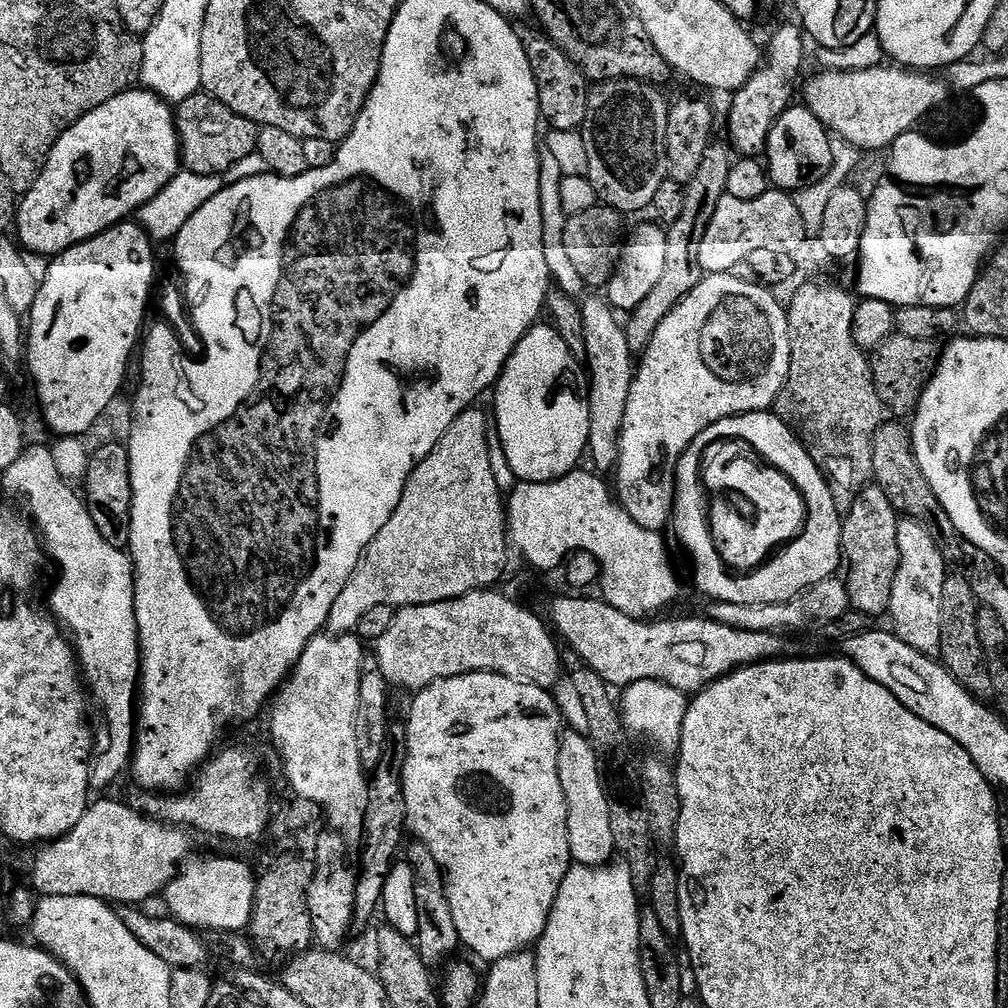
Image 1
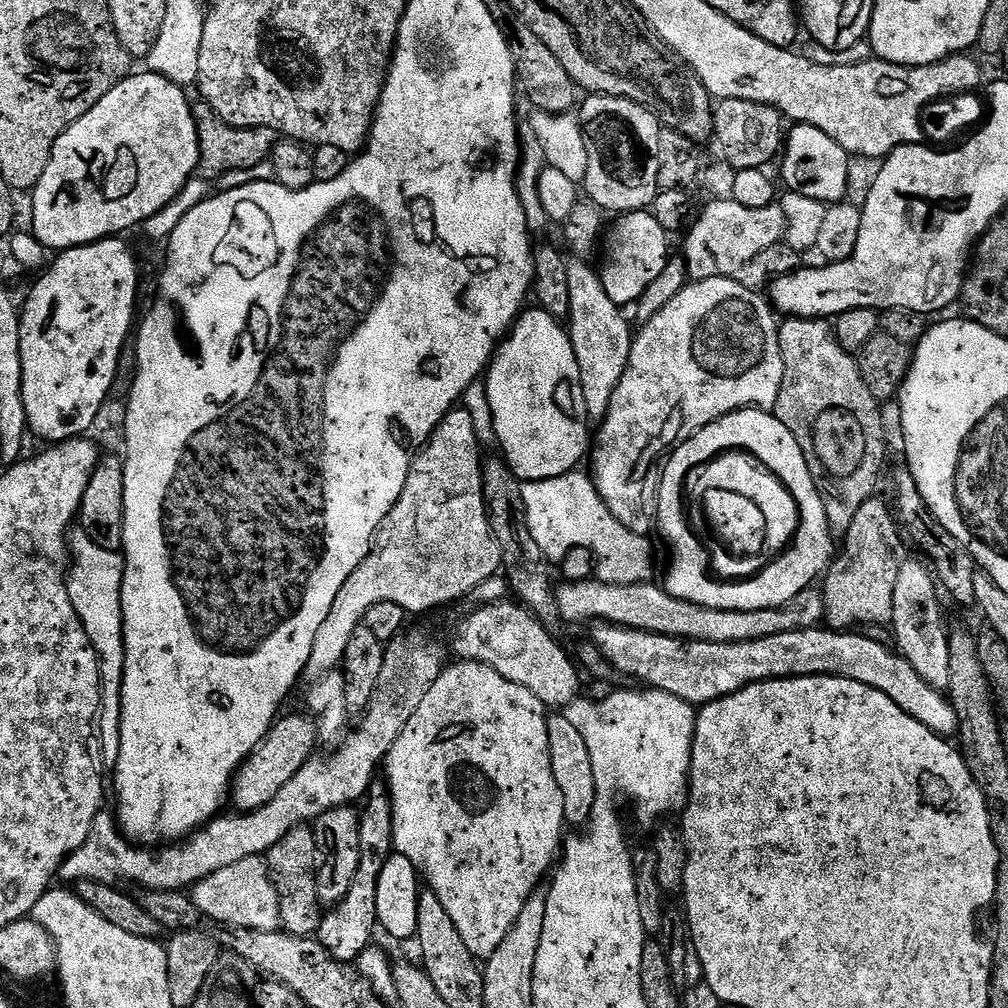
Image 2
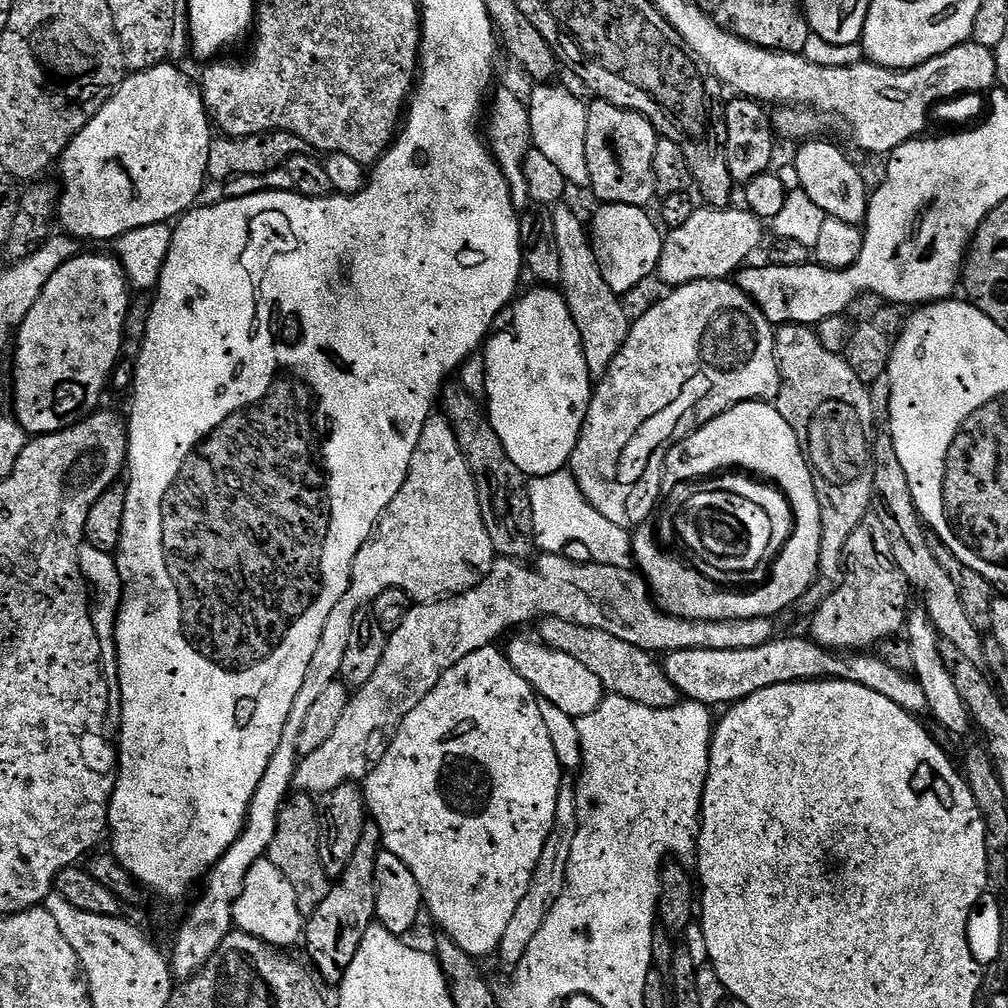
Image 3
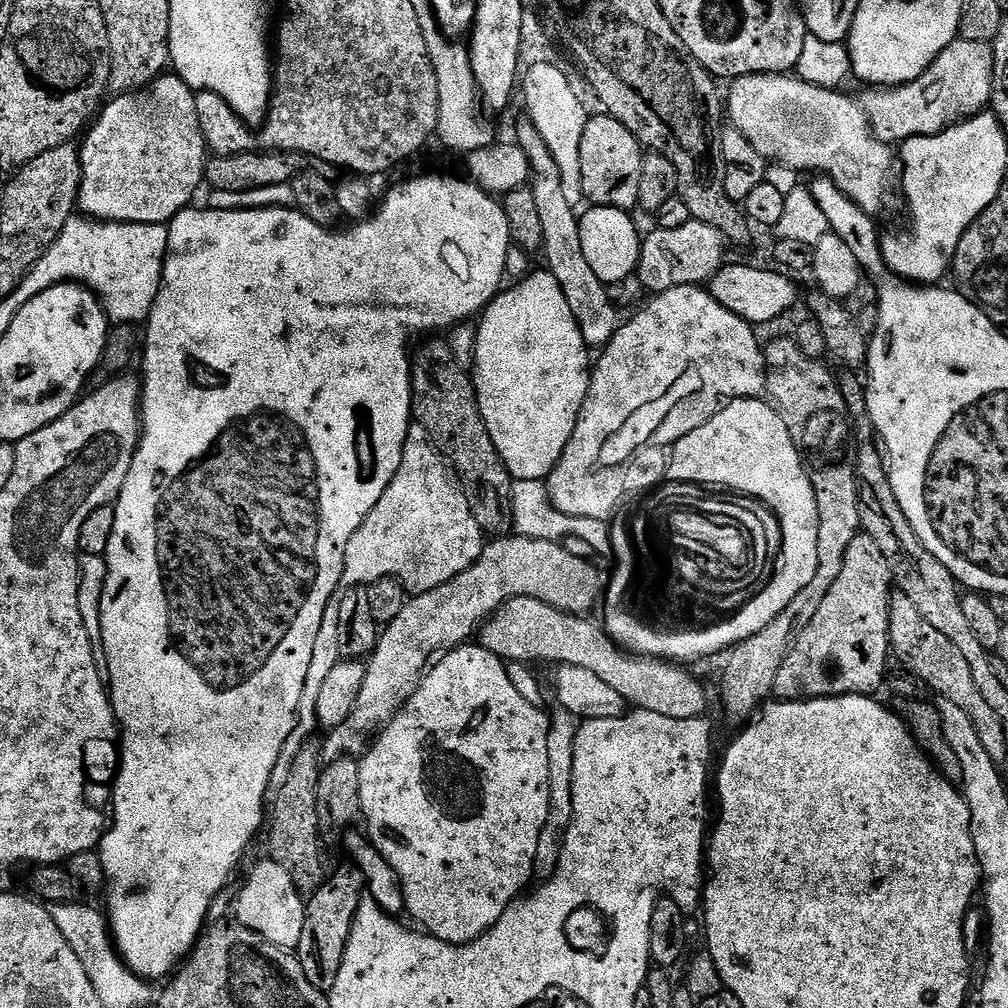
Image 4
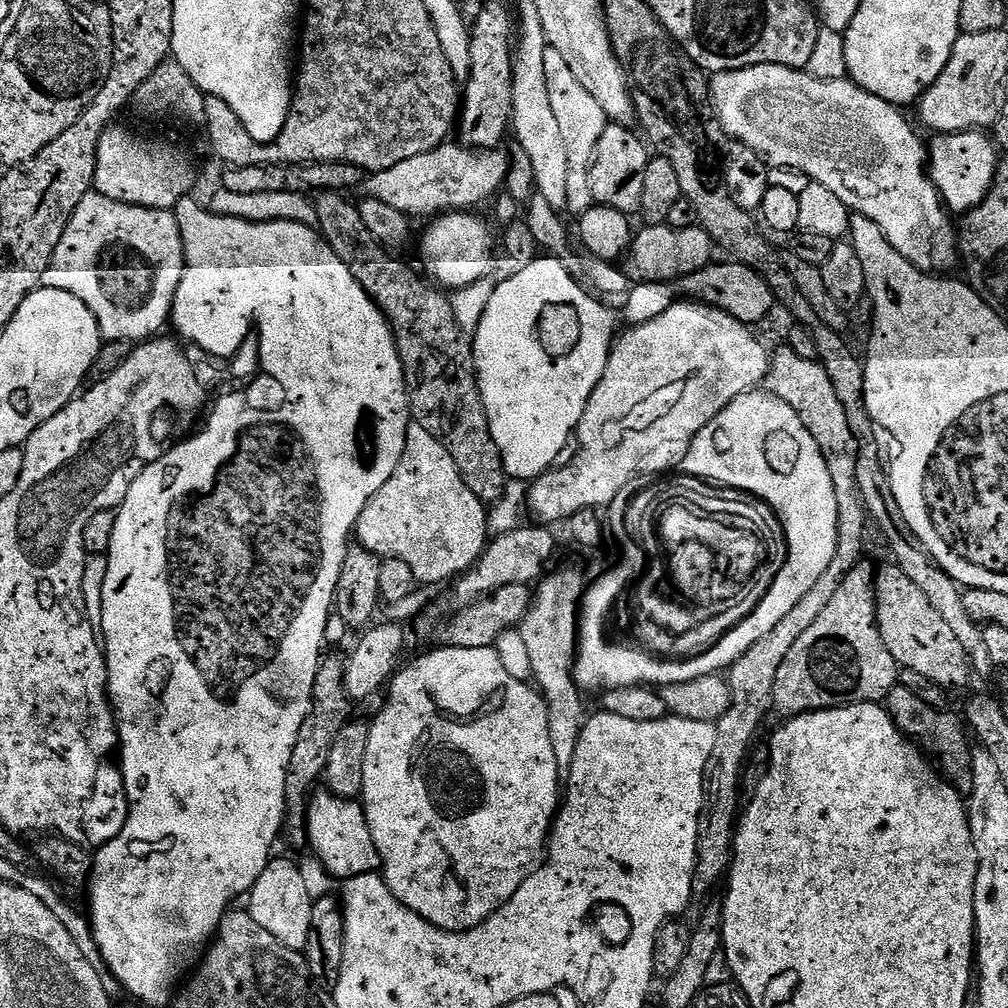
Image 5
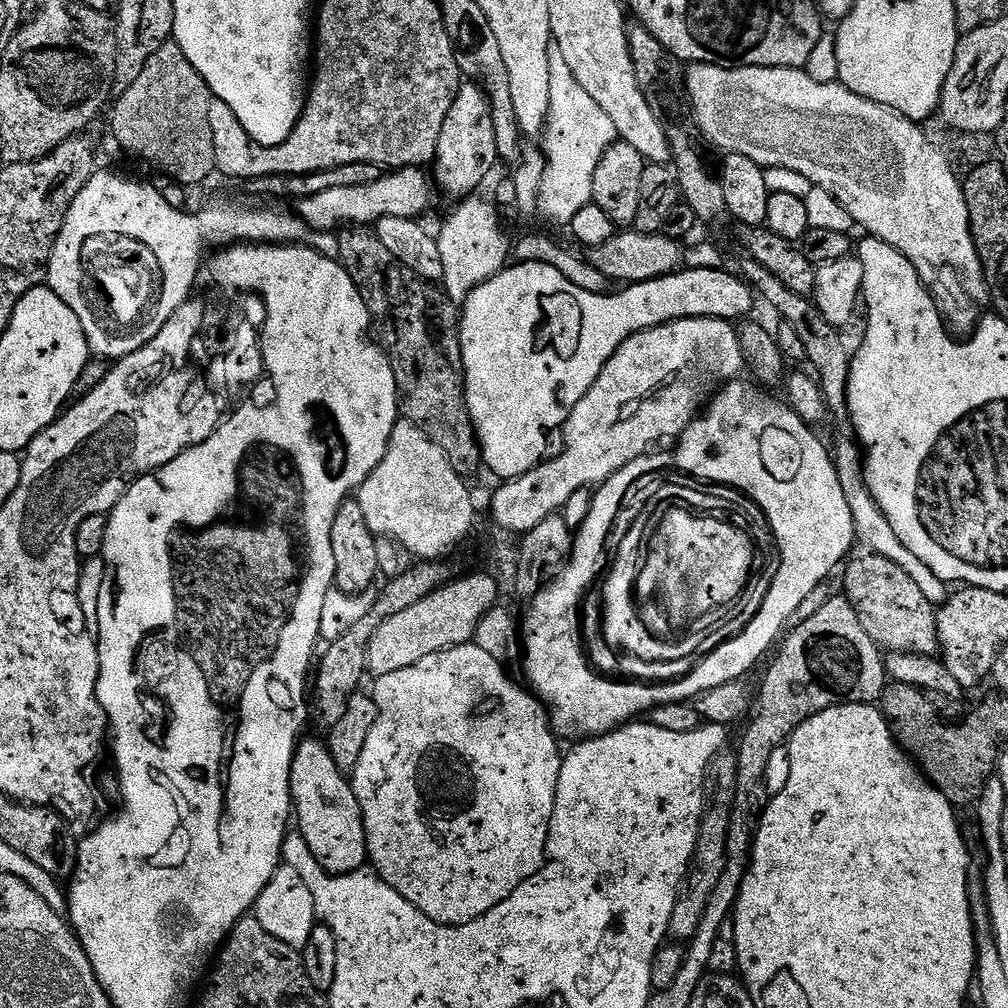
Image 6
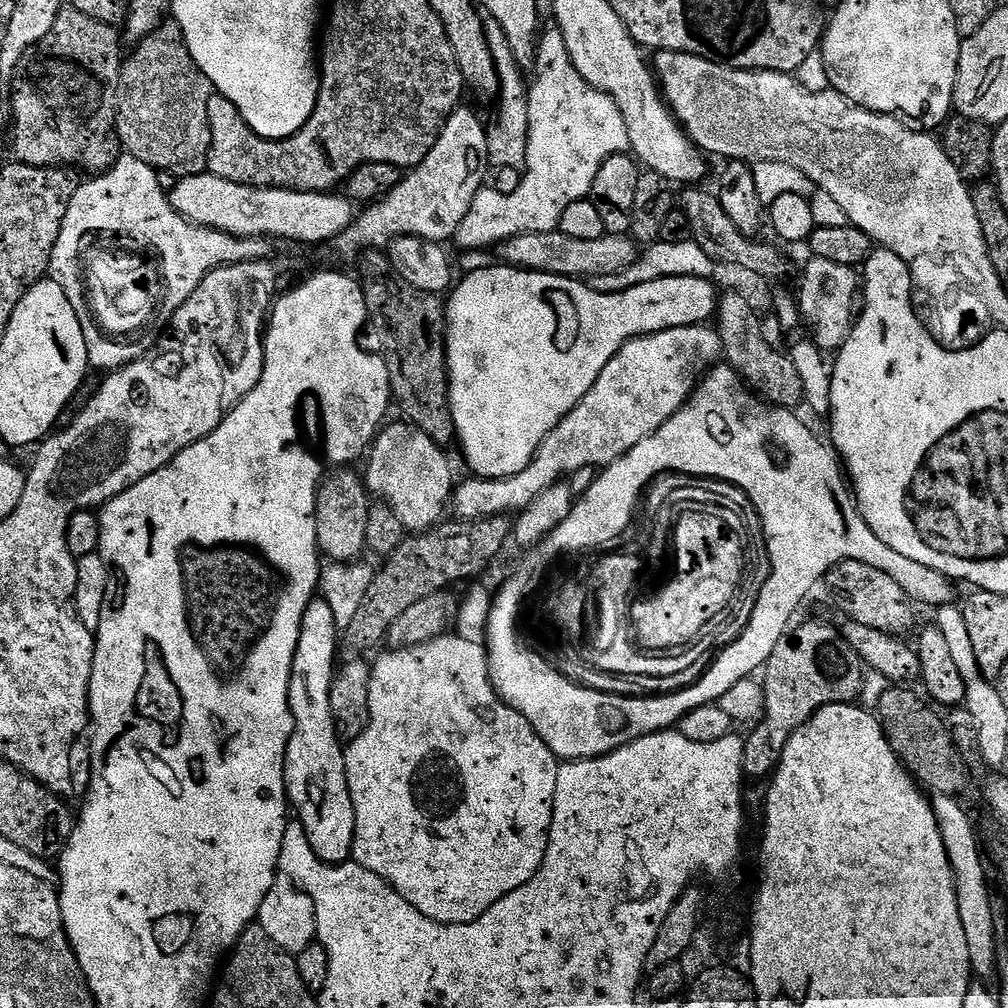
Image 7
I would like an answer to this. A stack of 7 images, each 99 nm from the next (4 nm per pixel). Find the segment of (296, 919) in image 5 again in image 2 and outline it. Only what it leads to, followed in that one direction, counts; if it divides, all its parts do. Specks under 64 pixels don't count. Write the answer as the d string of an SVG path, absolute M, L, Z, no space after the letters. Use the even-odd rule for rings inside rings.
M264 856L242 858L234 866L226 866L204 880L199 880L191 889L192 901L197 910L209 920L230 926L246 926L250 930L277 931L280 928L280 899L278 890L268 871Z

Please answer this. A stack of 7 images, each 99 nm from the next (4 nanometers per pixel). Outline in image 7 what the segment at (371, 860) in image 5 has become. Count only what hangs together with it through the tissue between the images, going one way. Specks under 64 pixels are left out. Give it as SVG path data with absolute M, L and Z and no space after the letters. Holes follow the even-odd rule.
M323 598L313 599L306 610L298 650L292 663L292 681L288 691L288 701L292 707L292 717L296 725L292 737L288 740L288 749L284 755L284 785L288 788L288 802L294 809L294 816L304 828L306 838L310 842L310 850L324 864L346 864L352 860L354 846L354 798L350 798L350 786L346 778L345 745L338 731L338 721L332 712L330 694L332 682L338 671L336 660L336 640L338 644L338 629L335 624L333 611Z

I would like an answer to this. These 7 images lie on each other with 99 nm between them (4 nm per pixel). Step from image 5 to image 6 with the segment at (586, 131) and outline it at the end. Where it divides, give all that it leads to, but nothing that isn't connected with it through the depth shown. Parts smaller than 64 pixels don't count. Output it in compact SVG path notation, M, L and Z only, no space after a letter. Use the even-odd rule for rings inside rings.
M554 43L550 46L550 114L542 137L542 151L545 158L542 186L540 187L539 215L544 215L552 224L571 225L578 210L592 203L592 183L594 170L598 170L598 162L602 162L602 154L611 144L617 143L614 122L610 122L610 114L582 90L582 86L574 78L570 66L566 66L566 58L562 58L562 50Z

